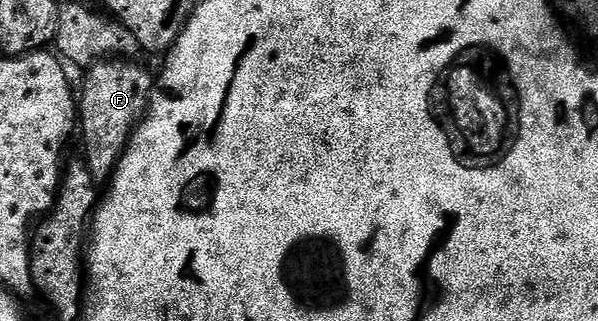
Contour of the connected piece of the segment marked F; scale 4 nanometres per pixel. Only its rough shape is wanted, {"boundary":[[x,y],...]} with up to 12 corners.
{"boundary":[[104,59],[77,91],[81,158],[111,174],[147,114],[153,75]]}

